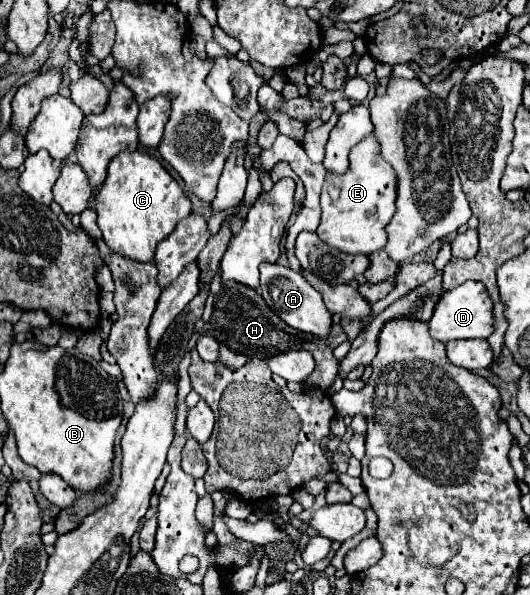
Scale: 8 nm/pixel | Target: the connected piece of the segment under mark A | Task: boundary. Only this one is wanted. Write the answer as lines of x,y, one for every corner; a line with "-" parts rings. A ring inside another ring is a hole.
262,262
260,264
260,294
266,300
266,304
292,328
300,332
314,334
318,338
326,338
330,324
332,324
332,314
322,302
322,294
306,282
306,278
298,272
294,272
288,266
282,266
278,262

